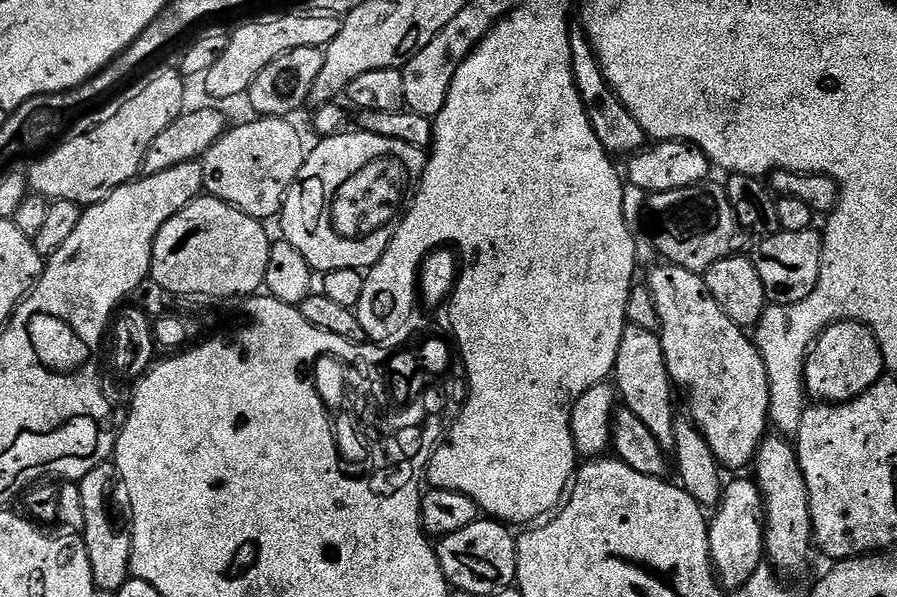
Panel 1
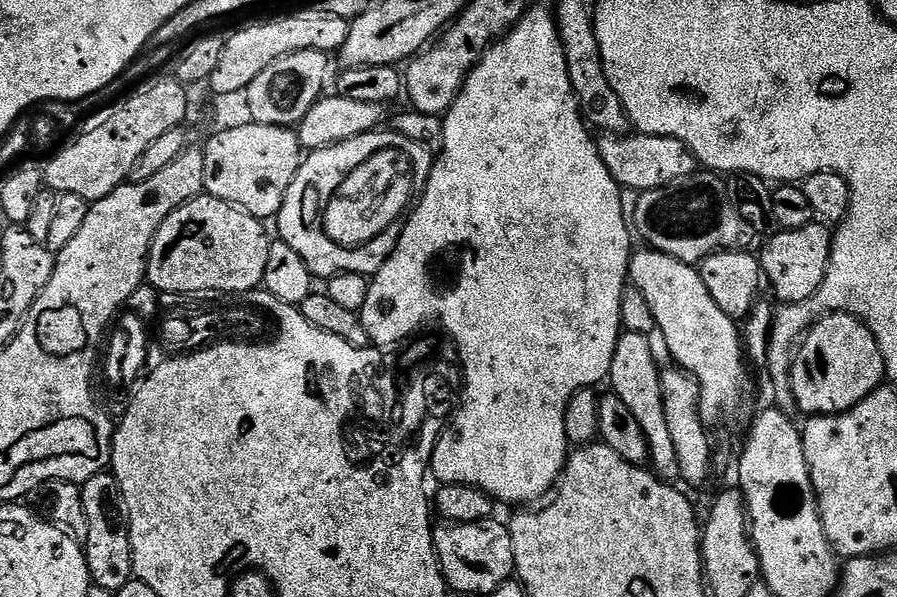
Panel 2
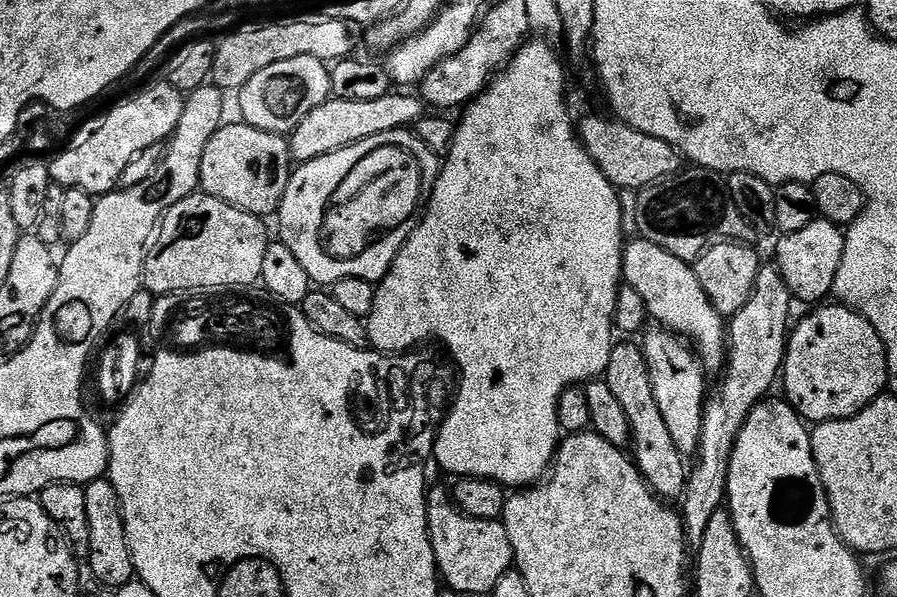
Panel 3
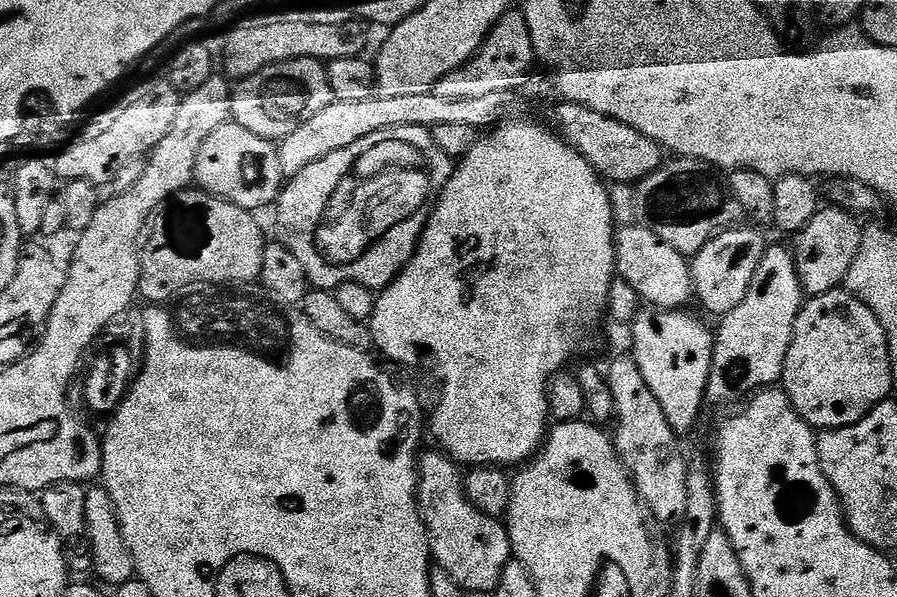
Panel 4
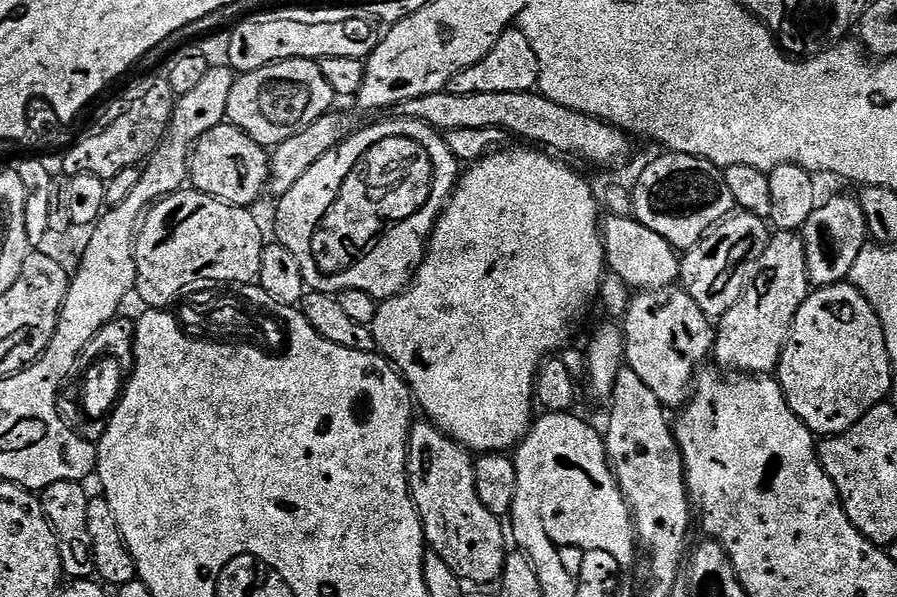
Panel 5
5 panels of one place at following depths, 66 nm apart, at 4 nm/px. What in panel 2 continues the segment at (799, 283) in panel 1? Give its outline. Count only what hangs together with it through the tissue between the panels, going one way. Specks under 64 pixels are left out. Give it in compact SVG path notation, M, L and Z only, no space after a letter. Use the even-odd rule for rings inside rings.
M813 222L798 230L780 230L777 231L776 235L767 237L765 244L768 245L761 252L758 252L760 271L767 287L768 284L772 287L772 292L780 299L781 305L801 304L816 295L818 286L822 286L828 273L828 263L832 253L832 237L833 233L830 231L829 225L823 222Z

